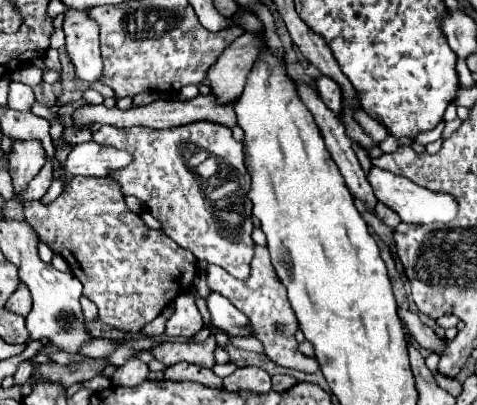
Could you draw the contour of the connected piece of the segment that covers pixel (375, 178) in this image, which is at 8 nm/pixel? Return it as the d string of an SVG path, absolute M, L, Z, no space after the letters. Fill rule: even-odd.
M371 167L367 179L369 179L371 187L373 187L373 193L375 193L377 201L381 201L389 209L393 209L401 217L401 221L407 223L407 225L433 225L433 223L447 225L459 213L459 203L455 201L455 197L451 193L431 191L427 187L421 187L421 185L413 183L411 179L405 179L401 175L389 173L389 171L383 171L379 167Z

